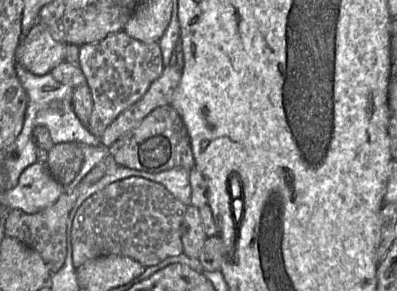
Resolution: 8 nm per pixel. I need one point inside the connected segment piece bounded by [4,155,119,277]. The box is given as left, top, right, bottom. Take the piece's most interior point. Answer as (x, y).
(45, 231)

